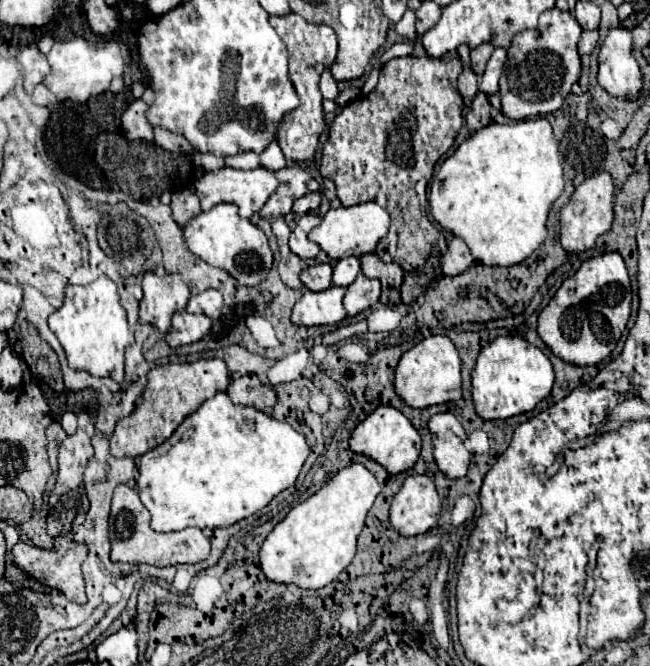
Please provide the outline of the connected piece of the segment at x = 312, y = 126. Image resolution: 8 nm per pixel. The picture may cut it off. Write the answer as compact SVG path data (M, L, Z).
M289 14L285 18L271 16L269 24L275 28L279 38L287 46L287 52L289 52L289 78L291 78L291 82L295 86L295 92L297 92L297 96L301 100L301 106L291 110L289 114L285 114L285 118L279 122L277 142L279 142L279 146L281 146L287 160L293 160L293 162L311 160L315 150L317 150L319 136L321 136L321 132L325 128L323 106L321 106L323 96L319 92L319 74L315 72L315 64L335 60L337 36L335 36L333 28L329 28L325 24L307 24L297 14Z

